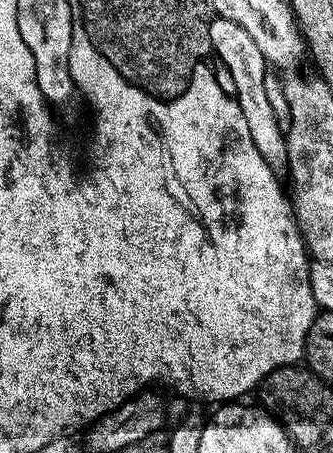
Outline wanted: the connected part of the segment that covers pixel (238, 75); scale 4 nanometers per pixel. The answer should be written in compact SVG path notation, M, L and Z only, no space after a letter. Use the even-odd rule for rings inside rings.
M215 18L210 21L211 47L214 55L219 55L221 63L227 67L229 84L233 89L239 84L234 95L237 97L241 110L245 114L245 122L249 122L249 134L253 134L253 146L265 158L269 167L283 170L287 167L287 138L285 132L278 128L278 120L265 94L264 81L269 65L258 50L257 45L249 34L237 22Z

